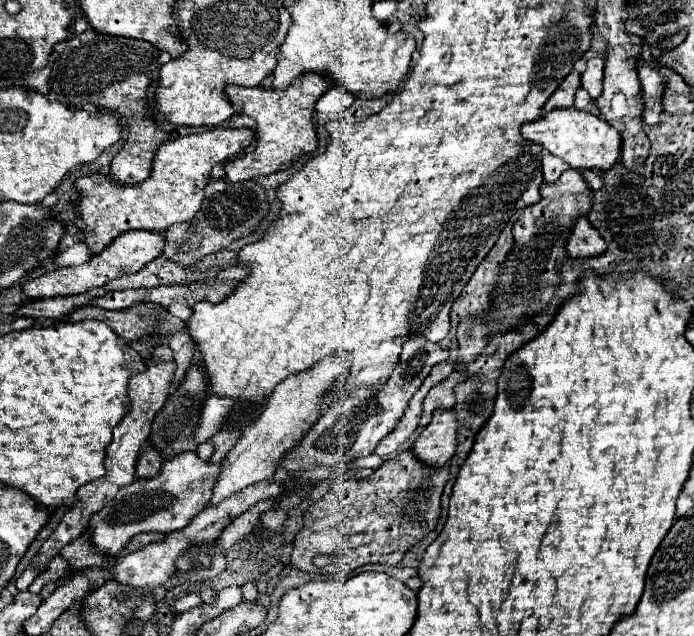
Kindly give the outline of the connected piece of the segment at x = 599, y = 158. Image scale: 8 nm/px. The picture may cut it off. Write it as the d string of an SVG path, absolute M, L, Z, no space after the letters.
M575 108L553 110L545 118L525 124L521 130L523 130L523 136L527 140L541 144L553 156L563 158L571 168L577 168L577 170L601 170L601 172L605 172L621 156L621 134L617 130L613 130L601 118L597 118L589 112L575 110Z

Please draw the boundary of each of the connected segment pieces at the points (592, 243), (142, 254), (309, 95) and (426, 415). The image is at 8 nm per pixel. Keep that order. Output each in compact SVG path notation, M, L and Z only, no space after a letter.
M587 218L577 220L569 236L569 244L567 244L569 256L571 258L591 258L591 256L601 256L605 250L607 250L605 240L589 224L589 220Z
M129 230L121 236L117 236L117 240L113 240L113 244L109 244L101 254L95 254L89 262L85 262L83 266L77 268L59 268L55 272L49 272L45 276L39 276L35 280L29 280L23 286L23 292L29 298L53 298L53 296L69 296L69 294L83 294L91 288L99 288L103 284L107 284L109 280L115 280L119 276L125 274L133 274L141 268L145 268L151 260L159 258L163 254L163 246L165 246L165 234L163 232L151 232L151 230Z
M303 74L299 76L287 90L273 90L273 88L245 88L245 86L227 86L225 94L229 102L241 114L251 116L257 122L255 128L255 150L243 154L235 160L225 164L225 180L229 182L243 182L255 176L267 176L277 170L289 168L299 156L313 154L317 150L317 136L313 128L313 112L315 102L323 96L329 88L327 80L321 74Z
M453 372L449 378L445 378L443 382L439 382L437 386L433 386L427 394L427 398L423 401L423 416L419 420L419 428L425 428L431 422L431 414L437 408L453 408L455 406L455 394L453 388L466 379L465 374Z

